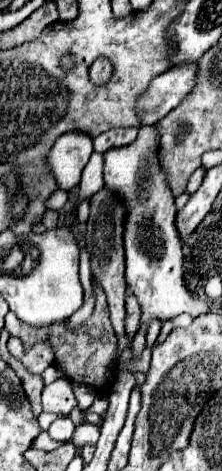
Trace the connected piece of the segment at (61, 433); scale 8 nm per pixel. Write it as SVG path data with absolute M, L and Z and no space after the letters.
M58 417L48 429L48 433L54 441L70 441L72 431L74 431L74 423L70 421L70 417Z

